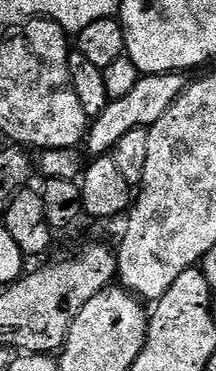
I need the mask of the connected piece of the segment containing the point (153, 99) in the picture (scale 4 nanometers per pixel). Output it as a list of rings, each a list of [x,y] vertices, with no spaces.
[[[180,72],[143,75],[127,96],[111,99],[108,107],[98,117],[91,119],[88,133],[82,143],[83,149],[92,158],[111,155],[118,140],[122,140],[122,136],[126,136],[126,132],[134,132],[134,128],[147,128],[153,126],[158,120],[162,120],[162,116],[166,116],[170,104],[174,104],[174,100],[178,100],[178,96],[182,96],[182,92],[188,87],[188,84],[189,79]]]

